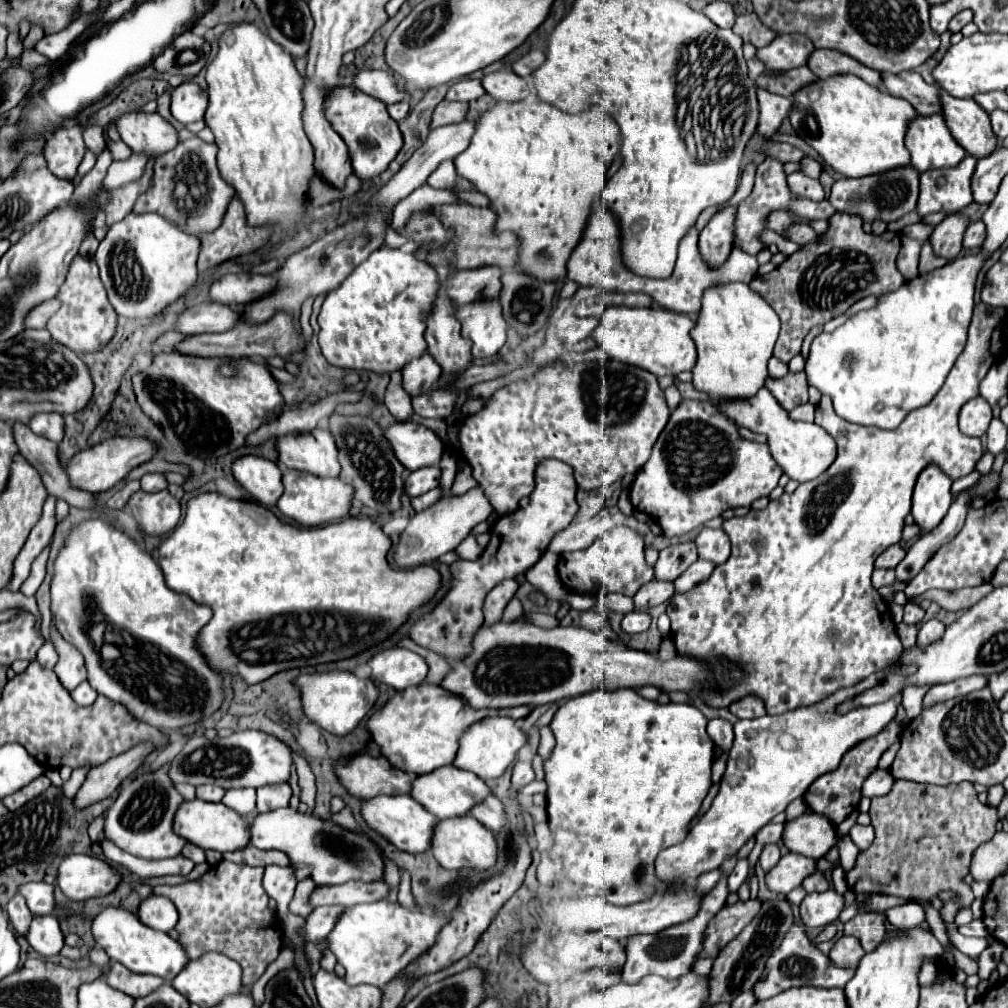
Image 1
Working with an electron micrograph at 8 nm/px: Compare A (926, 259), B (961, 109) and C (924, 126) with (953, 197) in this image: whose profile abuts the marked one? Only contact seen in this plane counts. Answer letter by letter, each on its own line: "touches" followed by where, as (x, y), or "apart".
A: apart
B: touches (972, 156)
C: touches (944, 167)

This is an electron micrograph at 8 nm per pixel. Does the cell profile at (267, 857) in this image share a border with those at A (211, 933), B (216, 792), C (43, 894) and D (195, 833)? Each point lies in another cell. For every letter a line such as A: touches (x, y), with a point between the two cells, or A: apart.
A: touches (242, 863)
B: apart
C: apart
D: touches (236, 850)

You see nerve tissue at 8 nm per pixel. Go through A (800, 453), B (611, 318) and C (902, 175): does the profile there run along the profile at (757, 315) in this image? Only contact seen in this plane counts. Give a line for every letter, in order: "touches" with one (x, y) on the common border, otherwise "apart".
A: touches (740, 398)
B: touches (695, 346)
C: apart

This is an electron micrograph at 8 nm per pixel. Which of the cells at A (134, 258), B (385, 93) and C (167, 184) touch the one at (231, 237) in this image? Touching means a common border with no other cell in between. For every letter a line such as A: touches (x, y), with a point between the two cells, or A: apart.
A: touches (197, 255)
B: apart
C: touches (222, 217)

